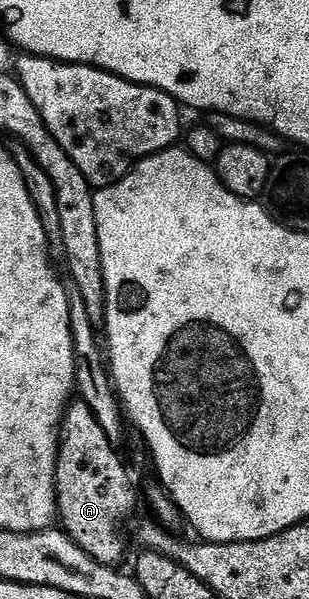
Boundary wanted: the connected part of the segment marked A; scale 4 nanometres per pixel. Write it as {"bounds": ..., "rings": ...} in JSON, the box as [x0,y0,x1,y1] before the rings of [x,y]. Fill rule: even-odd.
{"bounds":[54,400,138,567],"rings":[[[75,400],[62,418],[54,490],[58,493],[57,520],[65,533],[92,559],[118,567],[126,557],[122,524],[133,515],[138,497],[130,473],[114,447],[115,442],[105,434],[93,411],[83,400]]]}

